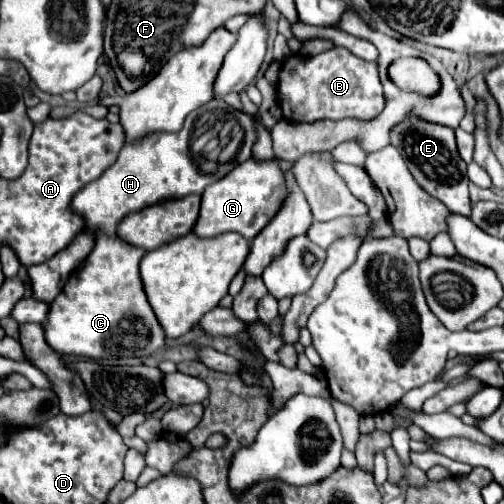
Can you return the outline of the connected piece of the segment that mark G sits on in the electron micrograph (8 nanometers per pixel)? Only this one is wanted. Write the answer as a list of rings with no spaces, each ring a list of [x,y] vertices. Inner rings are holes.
[[[247,160],[239,164],[239,168],[229,172],[223,180],[205,188],[205,192],[201,194],[201,210],[193,234],[197,234],[199,238],[213,238],[225,232],[237,232],[243,238],[253,240],[257,232],[261,232],[279,210],[283,194],[283,172],[279,170],[275,160]]]

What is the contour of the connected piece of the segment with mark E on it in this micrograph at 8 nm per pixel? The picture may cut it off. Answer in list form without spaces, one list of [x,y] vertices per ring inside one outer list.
[[[407,116],[403,124],[395,124],[395,128],[391,128],[389,144],[399,150],[411,176],[425,192],[441,200],[451,212],[469,216],[471,202],[467,190],[467,164],[457,152],[453,128],[443,128],[443,124],[427,124],[427,120],[415,120],[415,116]]]

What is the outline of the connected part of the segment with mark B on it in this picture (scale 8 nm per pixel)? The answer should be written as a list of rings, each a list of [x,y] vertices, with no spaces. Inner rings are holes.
[[[331,48],[327,52],[321,52],[317,56],[289,56],[281,64],[279,72],[279,106],[283,110],[285,120],[295,120],[295,122],[315,122],[315,120],[341,120],[347,116],[353,118],[375,118],[383,108],[385,108],[385,98],[383,98],[383,88],[379,82],[377,74],[377,64],[365,62],[351,54],[347,48]]]

